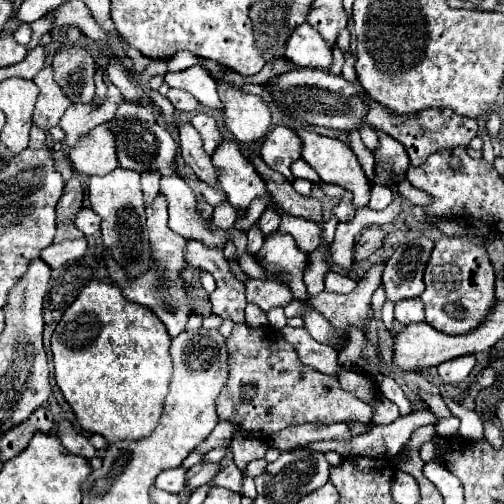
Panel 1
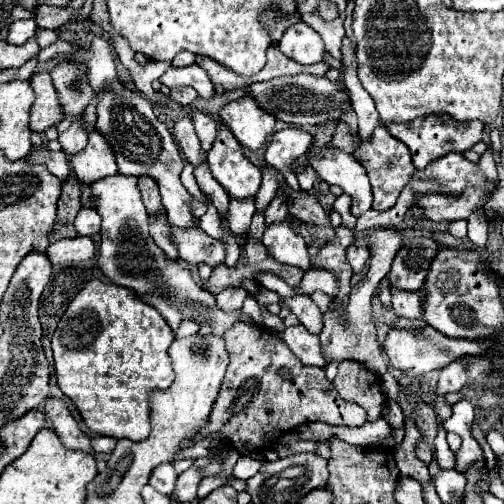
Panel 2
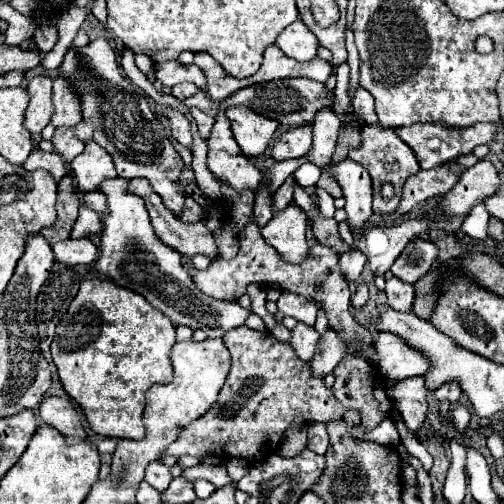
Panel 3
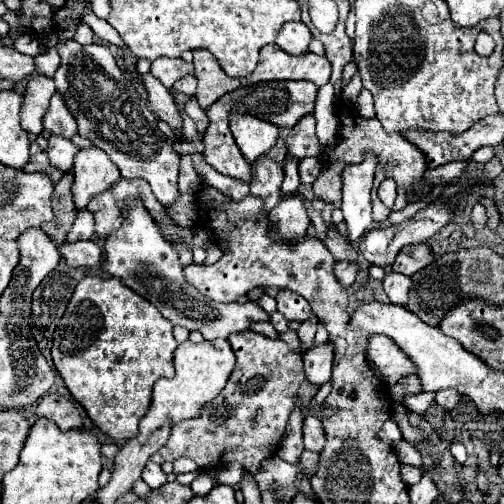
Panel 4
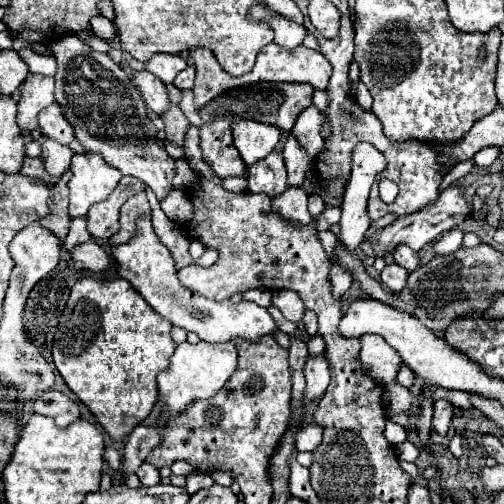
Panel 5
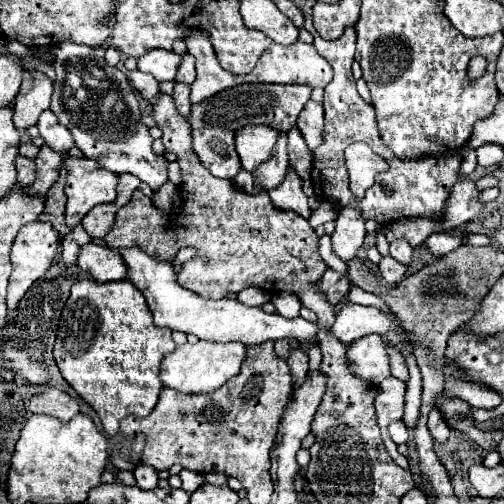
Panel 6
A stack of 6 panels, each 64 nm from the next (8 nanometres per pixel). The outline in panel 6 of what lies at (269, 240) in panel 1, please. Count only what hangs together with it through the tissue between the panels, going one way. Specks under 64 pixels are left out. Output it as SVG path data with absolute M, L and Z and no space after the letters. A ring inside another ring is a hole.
M292 166L286 168L282 184L268 190L268 194L272 198L272 204L276 204L276 208L280 208L280 210L292 210L304 218L308 218L312 212L304 192L302 192L302 180Z

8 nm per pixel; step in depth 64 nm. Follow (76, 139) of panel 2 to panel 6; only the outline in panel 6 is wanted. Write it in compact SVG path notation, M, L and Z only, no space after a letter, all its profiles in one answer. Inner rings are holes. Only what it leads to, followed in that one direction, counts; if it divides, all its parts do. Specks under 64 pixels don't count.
M42 146L40 154L36 158L36 180L28 188L24 188L24 192L28 196L46 196L50 186L56 182L62 160L64 160L64 156L52 152L52 148L48 148L48 146Z

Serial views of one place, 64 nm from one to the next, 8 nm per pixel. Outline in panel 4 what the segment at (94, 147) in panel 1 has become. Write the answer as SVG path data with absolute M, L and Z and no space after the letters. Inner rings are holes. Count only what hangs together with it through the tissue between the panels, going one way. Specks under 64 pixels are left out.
M84 148L74 158L74 184L72 184L72 198L77 210L84 210L88 202L96 196L106 192L114 182L120 180L120 170L100 148Z

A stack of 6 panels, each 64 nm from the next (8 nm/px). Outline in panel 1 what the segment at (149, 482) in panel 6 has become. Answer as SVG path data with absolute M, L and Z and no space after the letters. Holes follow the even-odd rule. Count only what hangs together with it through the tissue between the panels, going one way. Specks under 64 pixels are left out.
M168 468L162 470L154 482L156 488L172 492L172 494L180 494L184 492L184 470L182 468Z

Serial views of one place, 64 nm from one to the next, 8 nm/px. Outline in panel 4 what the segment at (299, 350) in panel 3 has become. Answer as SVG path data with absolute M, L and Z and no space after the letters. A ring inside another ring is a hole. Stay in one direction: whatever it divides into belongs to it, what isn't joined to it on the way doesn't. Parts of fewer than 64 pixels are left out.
M316 316L304 320L302 326L298 328L298 336L300 336L300 342L302 342L302 350L308 350L308 348L312 346L312 340L314 340L316 328L318 328L318 320L316 320Z

